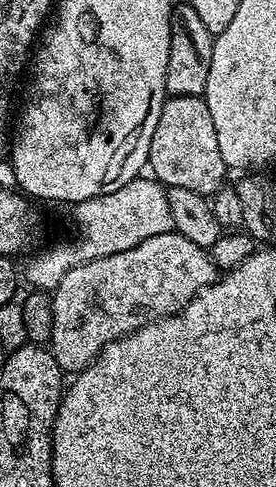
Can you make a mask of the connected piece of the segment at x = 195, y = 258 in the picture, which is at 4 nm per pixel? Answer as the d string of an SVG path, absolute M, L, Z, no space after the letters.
M175 231L151 235L151 239L143 239L143 243L131 247L131 251L119 251L115 255L73 263L70 269L68 266L62 272L59 283L51 290L54 329L47 347L55 355L55 363L59 363L62 374L82 373L110 343L152 321L170 317L185 309L200 289L212 285L218 277L219 270L210 257L210 250L191 243L191 239Z

